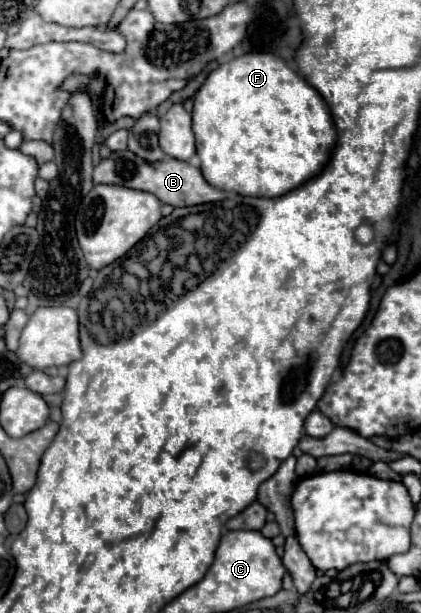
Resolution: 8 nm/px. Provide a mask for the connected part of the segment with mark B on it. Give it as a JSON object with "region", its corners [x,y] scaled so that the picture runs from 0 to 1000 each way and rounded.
{"region":[[[280,246],[280,250],[266,250],[261,259],[238,263],[238,269],[223,272],[223,299],[295,302],[304,308],[366,315],[385,331],[399,331],[409,338],[447,338],[447,334],[475,334],[475,331],[504,331],[504,328],[532,325],[532,312],[504,305],[480,289],[470,272],[451,272],[447,266],[423,259],[347,266],[333,256],[323,256],[314,246]]]}

